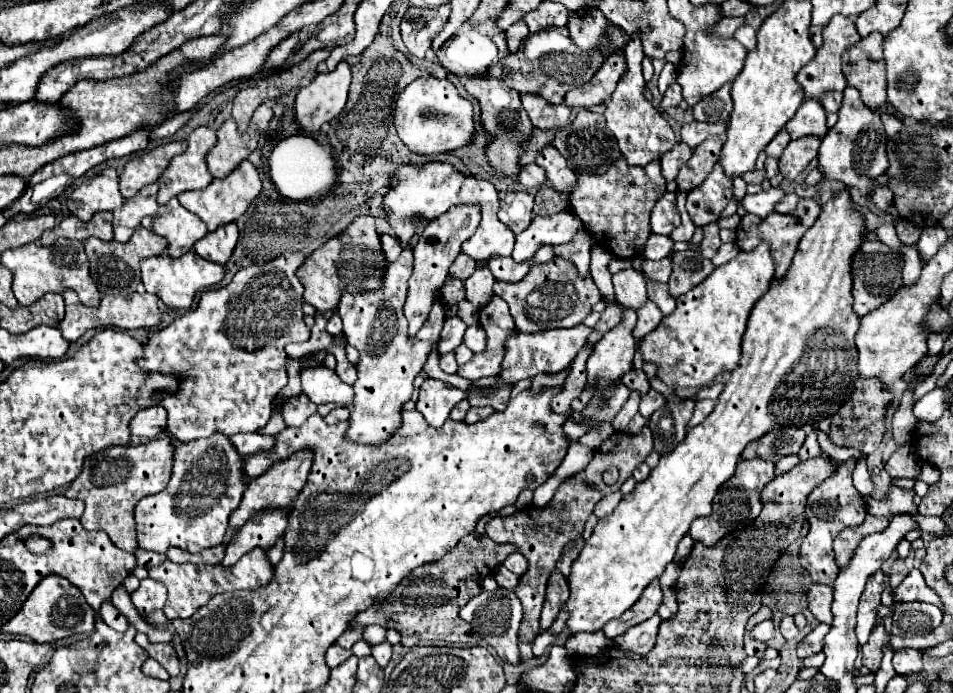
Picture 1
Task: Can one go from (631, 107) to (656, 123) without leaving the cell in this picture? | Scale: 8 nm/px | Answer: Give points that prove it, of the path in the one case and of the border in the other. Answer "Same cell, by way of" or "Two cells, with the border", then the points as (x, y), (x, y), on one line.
Same cell, by way of (645, 123)

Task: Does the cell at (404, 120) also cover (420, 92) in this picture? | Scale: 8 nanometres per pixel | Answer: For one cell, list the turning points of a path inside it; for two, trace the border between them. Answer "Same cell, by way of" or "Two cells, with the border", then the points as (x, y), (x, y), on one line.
Same cell, by way of (413, 107)

